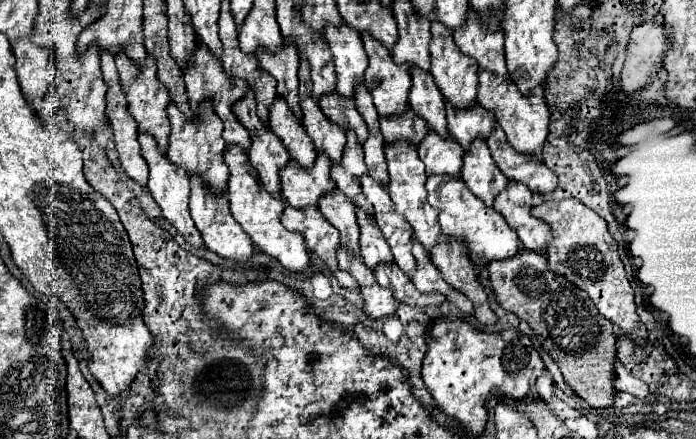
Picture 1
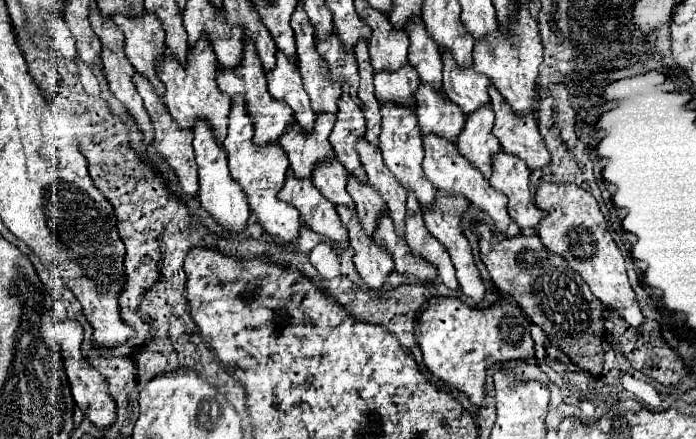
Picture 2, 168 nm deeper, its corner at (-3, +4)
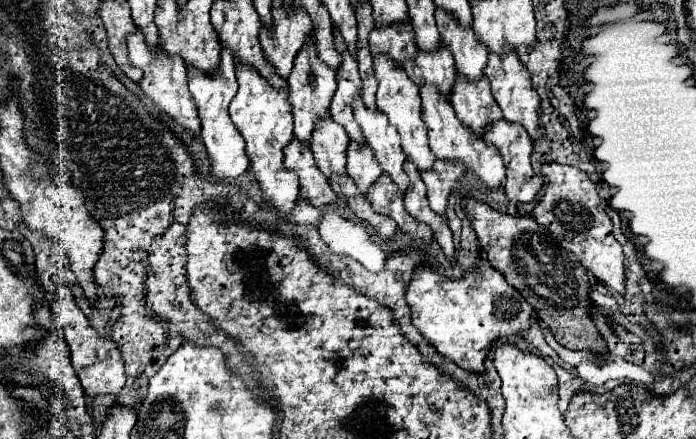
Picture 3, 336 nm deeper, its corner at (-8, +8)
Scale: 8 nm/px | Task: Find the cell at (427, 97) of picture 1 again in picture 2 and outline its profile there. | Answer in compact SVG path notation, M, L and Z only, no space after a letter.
M421 17L415 25L407 25L409 35L409 63L417 69L423 83L431 83L435 89L441 87L441 55L435 41L427 33Z

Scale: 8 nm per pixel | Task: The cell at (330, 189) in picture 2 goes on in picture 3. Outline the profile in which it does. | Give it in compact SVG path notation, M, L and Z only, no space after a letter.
M324 121L320 129L316 129L316 137L312 137L312 153L318 169L330 179L332 175L346 175L346 149L348 135L342 125L334 121Z

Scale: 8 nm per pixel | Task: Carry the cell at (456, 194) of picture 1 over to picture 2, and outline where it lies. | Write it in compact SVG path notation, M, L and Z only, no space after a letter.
M423 137L423 151L425 151L423 171L425 171L427 179L433 183L433 187L441 189L445 193L463 193L473 205L477 205L489 213L489 217L493 219L499 233L505 233L507 225L511 223L511 217L507 213L507 197L503 197L503 193L493 189L489 185L489 181L483 177L483 173L479 173L479 169L471 167L471 163L467 159L463 159L457 145L443 141L443 137Z

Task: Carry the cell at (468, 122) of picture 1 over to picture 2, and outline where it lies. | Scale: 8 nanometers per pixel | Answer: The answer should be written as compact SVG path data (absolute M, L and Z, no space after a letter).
M441 49L441 59L443 59L443 91L455 105L463 109L465 115L473 113L481 105L491 103L487 95L487 85L489 85L487 77L475 73L473 67L459 69L459 65L455 65L447 49Z

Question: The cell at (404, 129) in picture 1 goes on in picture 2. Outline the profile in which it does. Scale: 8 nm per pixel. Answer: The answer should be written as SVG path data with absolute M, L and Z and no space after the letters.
M403 65L399 73L375 73L375 97L379 101L397 101L401 105L409 105L409 109L415 109L415 97L413 91L419 87L419 75L415 73L413 65Z

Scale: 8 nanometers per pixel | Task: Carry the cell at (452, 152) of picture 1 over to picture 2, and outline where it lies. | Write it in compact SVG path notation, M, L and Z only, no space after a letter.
M419 85L415 91L417 97L417 117L421 133L435 133L445 137L447 141L457 141L459 131L463 129L463 113L459 113L457 105L447 101L443 89L435 93L429 85Z

